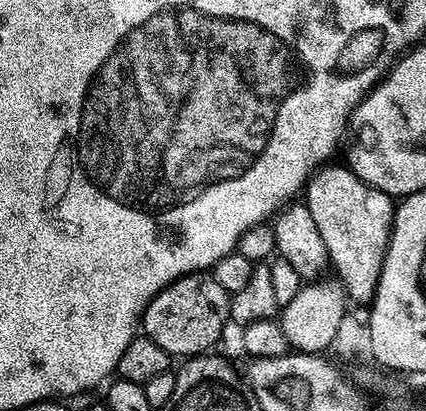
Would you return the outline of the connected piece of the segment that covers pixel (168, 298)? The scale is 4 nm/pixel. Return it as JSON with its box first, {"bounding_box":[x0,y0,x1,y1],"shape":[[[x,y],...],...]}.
{"bounding_box":[142,272,232,358],"shape":[[[190,272],[165,286],[143,311],[142,335],[148,336],[173,358],[207,354],[229,328],[232,293],[225,291],[207,272]]]}

